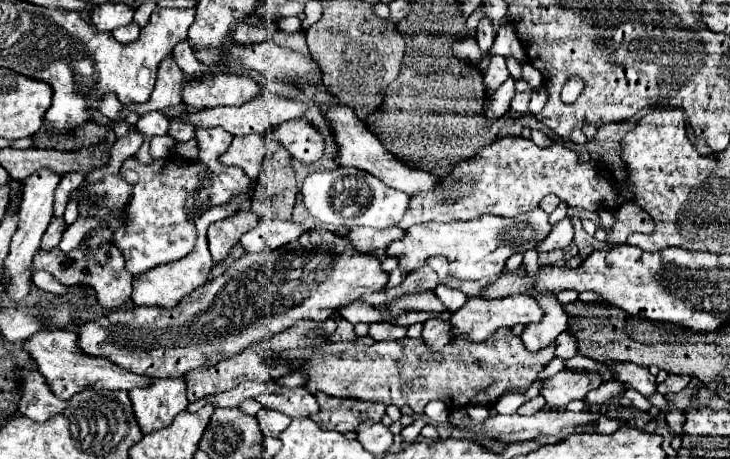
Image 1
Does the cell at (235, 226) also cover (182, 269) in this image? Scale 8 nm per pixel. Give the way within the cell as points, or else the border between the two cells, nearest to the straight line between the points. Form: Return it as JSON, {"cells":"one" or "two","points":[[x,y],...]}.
{"cells":"two","points":[[214,266],[211,251],[208,247],[209,226],[219,220],[226,219],[226,217],[230,217],[232,213]]}

